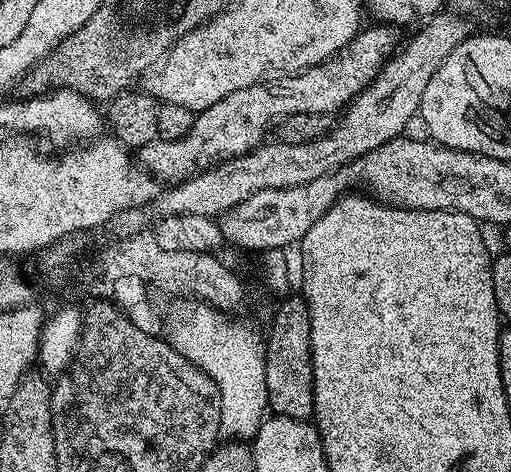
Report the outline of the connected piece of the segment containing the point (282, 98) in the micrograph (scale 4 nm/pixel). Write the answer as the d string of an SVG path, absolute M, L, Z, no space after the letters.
M388 23L375 24L370 29L363 28L342 52L321 65L301 69L300 72L291 75L277 76L272 79L276 81L270 82L269 85L257 83L250 87L242 87L238 91L230 91L230 95L218 99L218 103L196 114L190 131L182 139L157 139L146 143L138 151L139 164L161 182L176 183L181 179L191 178L201 167L211 166L221 159L242 157L255 149L265 140L264 128L267 127L268 121L274 120L275 117L287 119L290 115L303 113L339 114L372 84L381 69L397 52L396 44L399 43L400 37L392 30L395 28Z

